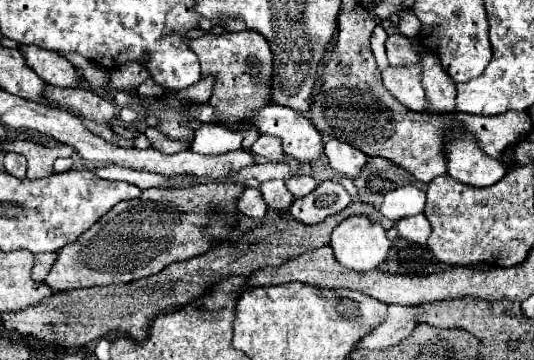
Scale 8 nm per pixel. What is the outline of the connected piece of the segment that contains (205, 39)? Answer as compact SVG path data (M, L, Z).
M204 33L192 39L190 49L202 63L202 77L214 77L214 91L208 101L216 109L216 117L224 117L224 125L232 129L236 121L244 121L248 113L256 113L260 105L272 105L268 93L272 93L272 49L262 33Z

